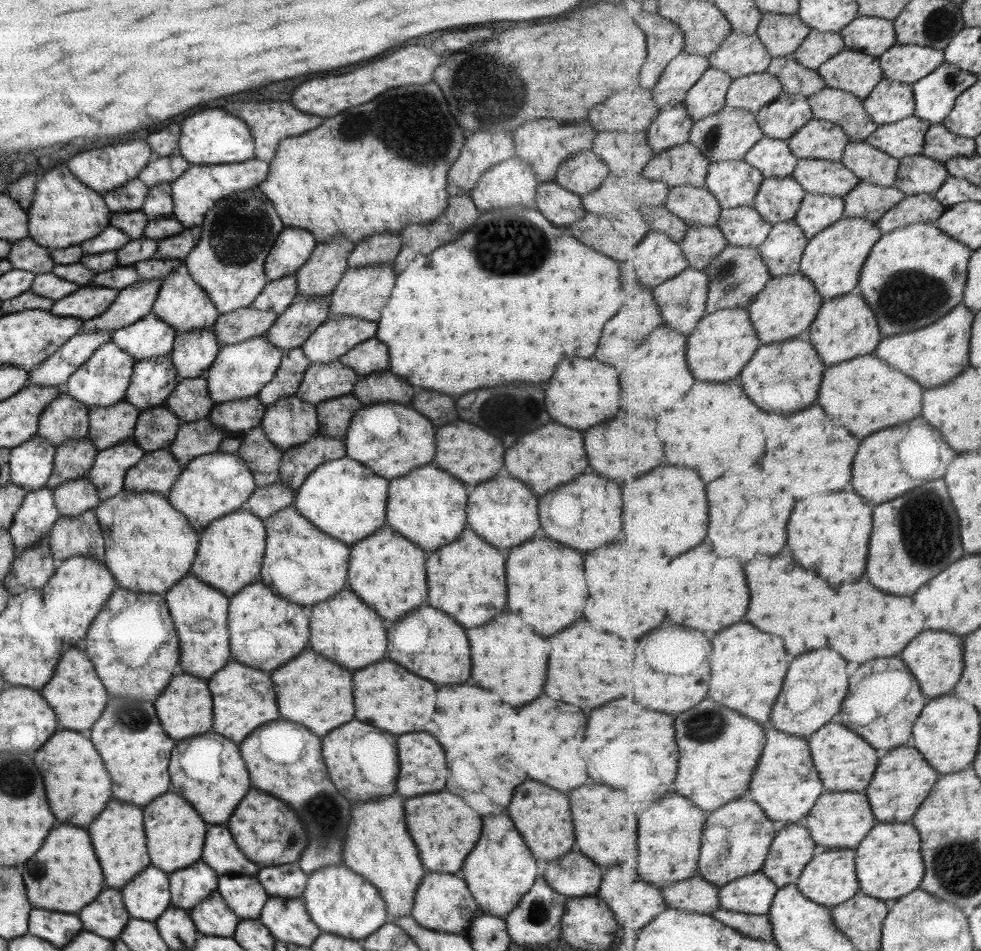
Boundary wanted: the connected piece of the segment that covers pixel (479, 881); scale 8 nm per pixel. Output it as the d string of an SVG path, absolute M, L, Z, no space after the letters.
M507 814L483 818L481 822L481 838L475 844L475 848L467 854L461 874L469 893L477 903L479 914L504 918L531 889L535 878L539 876L541 865L533 859Z

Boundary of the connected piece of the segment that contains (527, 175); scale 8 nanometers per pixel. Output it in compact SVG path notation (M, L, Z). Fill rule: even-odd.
M513 156L498 162L480 175L476 185L468 192L469 198L477 207L478 212L487 212L496 208L507 208L516 204L535 208L535 193L538 182L531 165Z

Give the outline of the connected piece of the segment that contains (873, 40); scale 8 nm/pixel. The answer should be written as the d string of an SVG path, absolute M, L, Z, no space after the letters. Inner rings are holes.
M859 16L841 30L846 48L880 57L898 42L894 21L875 16Z

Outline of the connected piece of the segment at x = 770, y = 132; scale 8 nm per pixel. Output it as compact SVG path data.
M782 92L775 102L757 112L764 136L788 140L814 119L810 99L804 94Z

